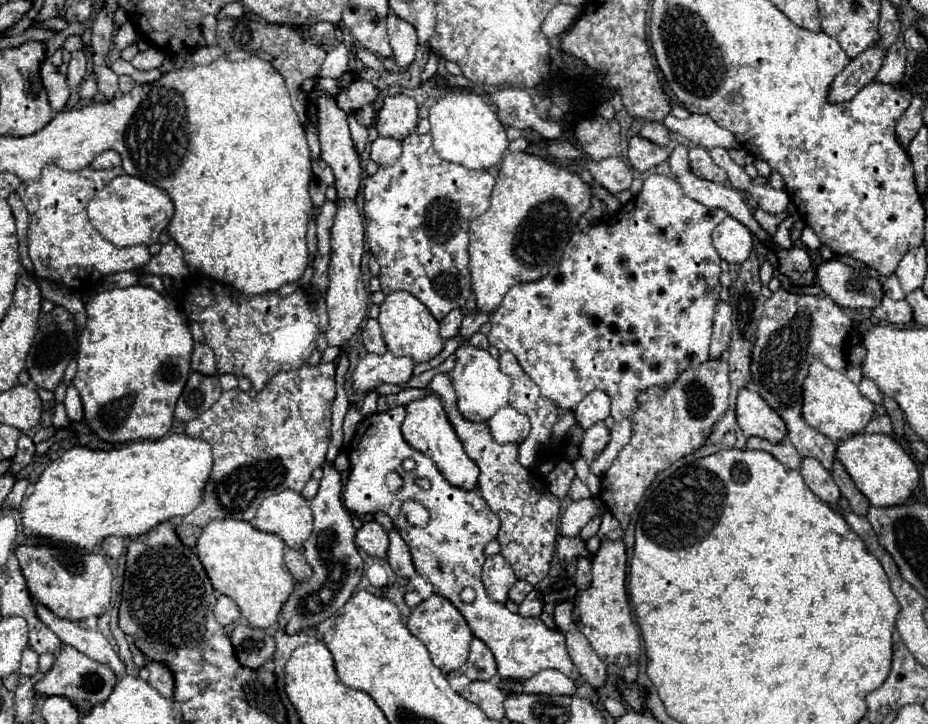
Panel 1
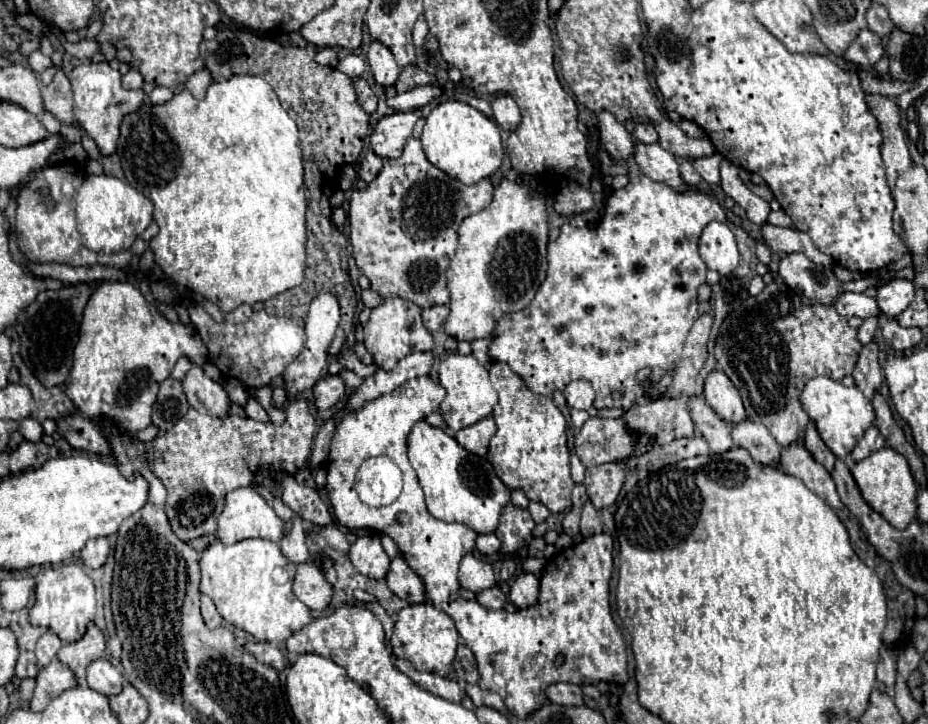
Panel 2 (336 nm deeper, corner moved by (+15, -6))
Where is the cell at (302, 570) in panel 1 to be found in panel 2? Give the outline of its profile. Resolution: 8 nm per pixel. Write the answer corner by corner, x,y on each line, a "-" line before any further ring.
299,563
293,581
295,597
313,611
325,611
333,597
333,587
313,563

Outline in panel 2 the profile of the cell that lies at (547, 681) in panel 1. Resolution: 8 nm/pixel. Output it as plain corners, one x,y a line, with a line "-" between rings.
553,683
547,687
547,697
559,705
583,705
583,691
573,683

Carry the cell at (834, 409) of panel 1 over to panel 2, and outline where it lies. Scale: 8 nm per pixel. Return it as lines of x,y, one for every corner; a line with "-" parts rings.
815,377
811,379
803,393
801,393
801,403
809,417
815,421
817,431
825,445
835,453
839,459
847,459
855,443
863,437
863,433
873,425
875,421
875,411
871,401
857,389
857,387
845,387
841,381
835,381
831,377

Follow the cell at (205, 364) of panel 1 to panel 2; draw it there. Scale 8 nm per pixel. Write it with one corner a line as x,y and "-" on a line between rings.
193,365
185,375
183,391
187,395
189,405
195,411
221,417
221,419
227,417
231,411
231,401
227,397
227,391
219,383
215,383
211,377
207,377
197,365

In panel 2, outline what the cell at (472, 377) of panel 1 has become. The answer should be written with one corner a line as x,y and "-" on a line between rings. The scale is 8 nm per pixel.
459,353
449,355
439,365
439,381
447,389
447,395
441,403
441,415
453,431
459,431
461,427
469,427
491,415
497,403
497,391
489,381
487,369
473,355
459,355

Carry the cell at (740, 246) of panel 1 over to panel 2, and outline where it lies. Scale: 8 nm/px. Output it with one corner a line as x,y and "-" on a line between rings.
711,221
699,239
699,253
705,265
721,275
731,273
739,265
736,238
725,223

